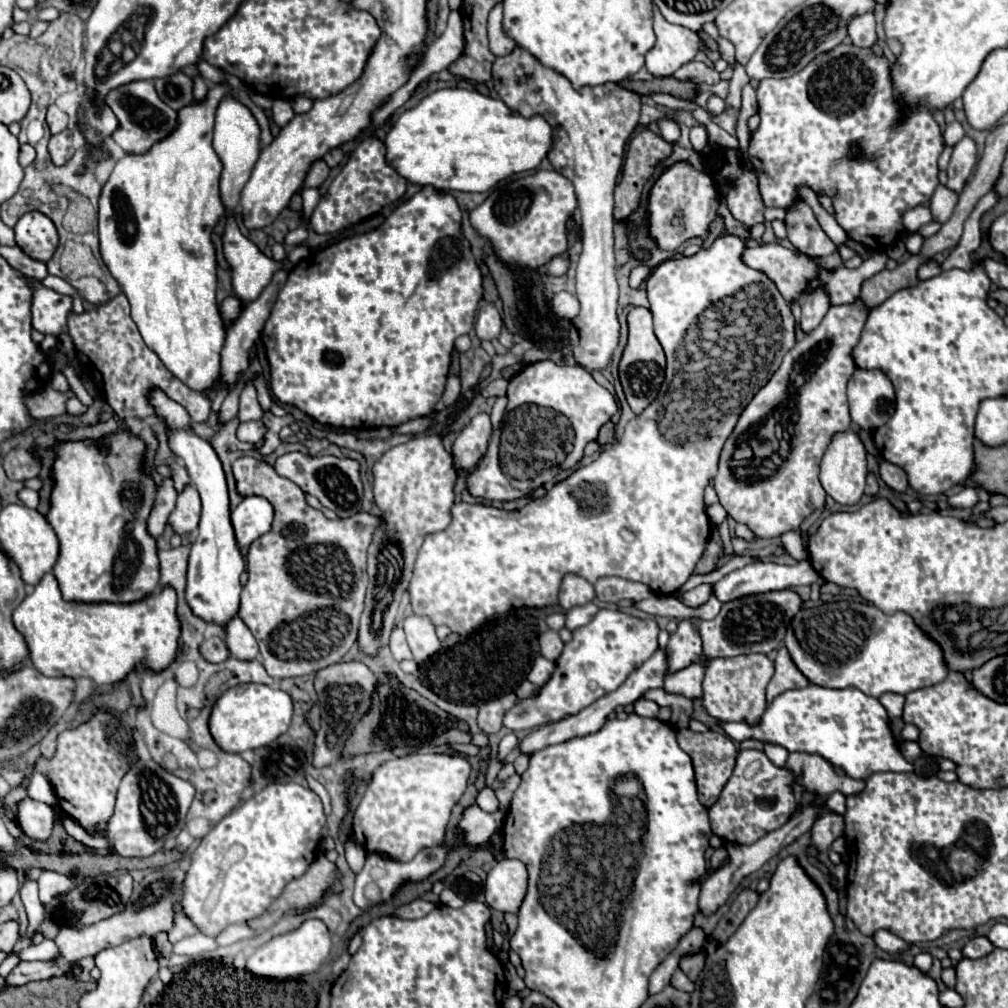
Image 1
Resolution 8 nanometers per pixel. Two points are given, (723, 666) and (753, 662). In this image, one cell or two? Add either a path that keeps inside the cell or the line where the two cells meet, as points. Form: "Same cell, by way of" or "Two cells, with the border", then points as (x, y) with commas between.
Same cell, by way of (738, 665)

